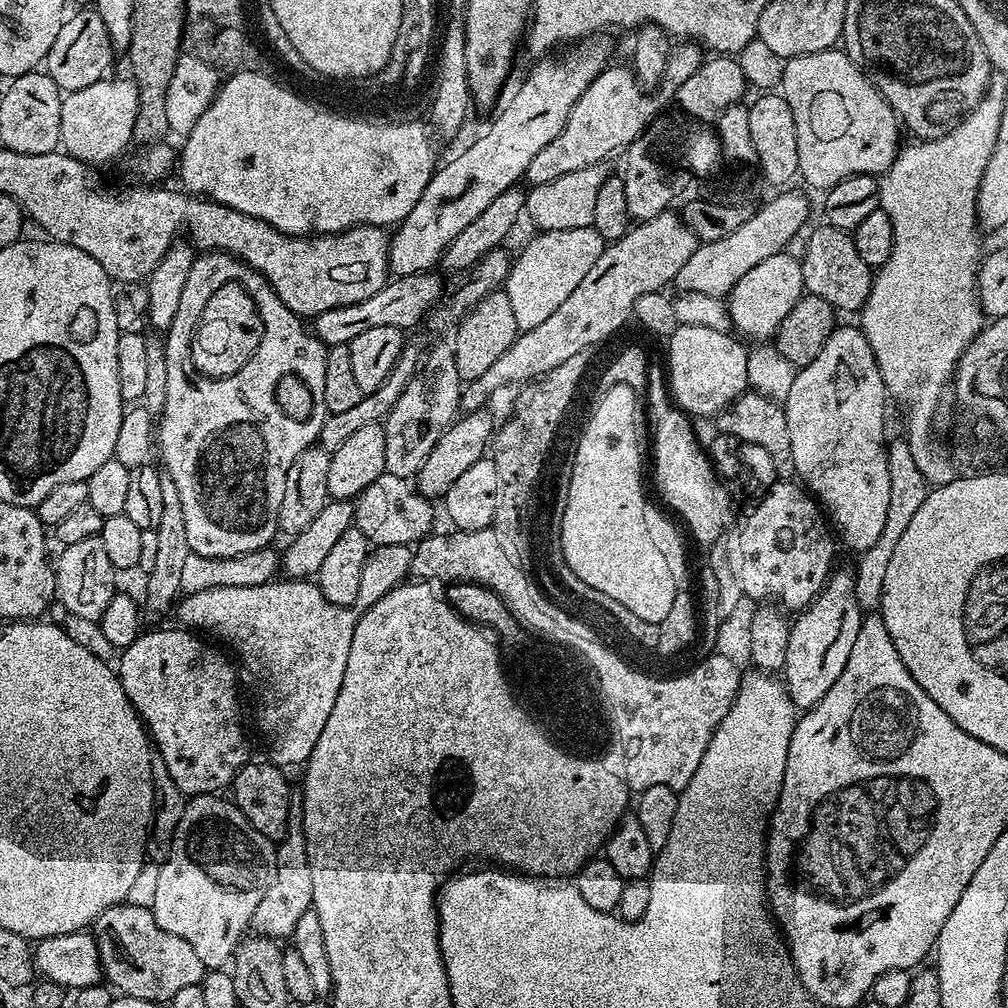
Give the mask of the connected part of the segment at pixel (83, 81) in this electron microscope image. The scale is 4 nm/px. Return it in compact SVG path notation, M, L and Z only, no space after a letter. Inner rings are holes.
M95 10L76 12L67 17L58 30L58 38L54 38L54 46L50 46L50 54L46 61L48 77L60 87L61 93L67 94L83 90L99 80L105 79L113 70L112 55L114 49L110 30L106 30L106 22Z

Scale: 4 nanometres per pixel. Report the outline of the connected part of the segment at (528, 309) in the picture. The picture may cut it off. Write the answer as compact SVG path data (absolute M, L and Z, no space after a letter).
M593 226L582 229L537 231L536 237L515 254L511 261L508 279L502 288L508 304L514 309L514 322L520 332L534 330L538 322L546 322L566 298L577 288L578 282L586 278L590 266L598 262L606 241Z

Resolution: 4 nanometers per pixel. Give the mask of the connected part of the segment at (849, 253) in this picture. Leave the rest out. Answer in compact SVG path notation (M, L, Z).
M827 222L821 223L812 233L807 233L808 241L804 244L804 256L799 257L805 293L825 299L837 313L859 313L868 301L872 289L874 270L854 250L851 235L845 229L832 228Z

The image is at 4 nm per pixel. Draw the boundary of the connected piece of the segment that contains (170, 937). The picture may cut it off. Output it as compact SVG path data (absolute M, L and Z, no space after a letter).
M127 902L115 904L97 918L90 931L96 938L103 979L117 993L160 1006L172 1001L182 986L194 986L204 981L206 969L202 958L194 954L194 946L190 946L186 938L162 930L162 926L154 922L151 908Z

